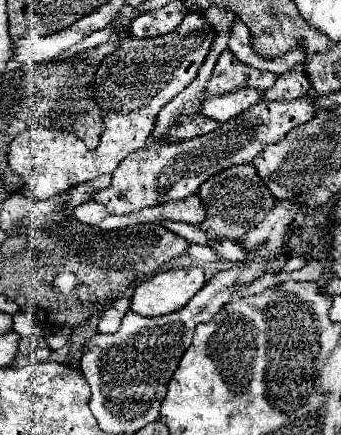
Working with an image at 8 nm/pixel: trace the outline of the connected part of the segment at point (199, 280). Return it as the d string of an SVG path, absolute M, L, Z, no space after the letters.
M201 268L159 272L135 288L131 310L149 318L177 312L205 286L205 282L207 278Z

